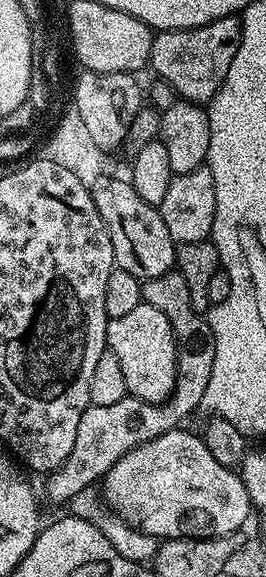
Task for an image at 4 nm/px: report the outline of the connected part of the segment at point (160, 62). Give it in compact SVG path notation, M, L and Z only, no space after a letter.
M237 16L186 30L163 30L153 35L149 66L177 93L174 95L178 99L208 104L219 92L240 43L241 20Z

